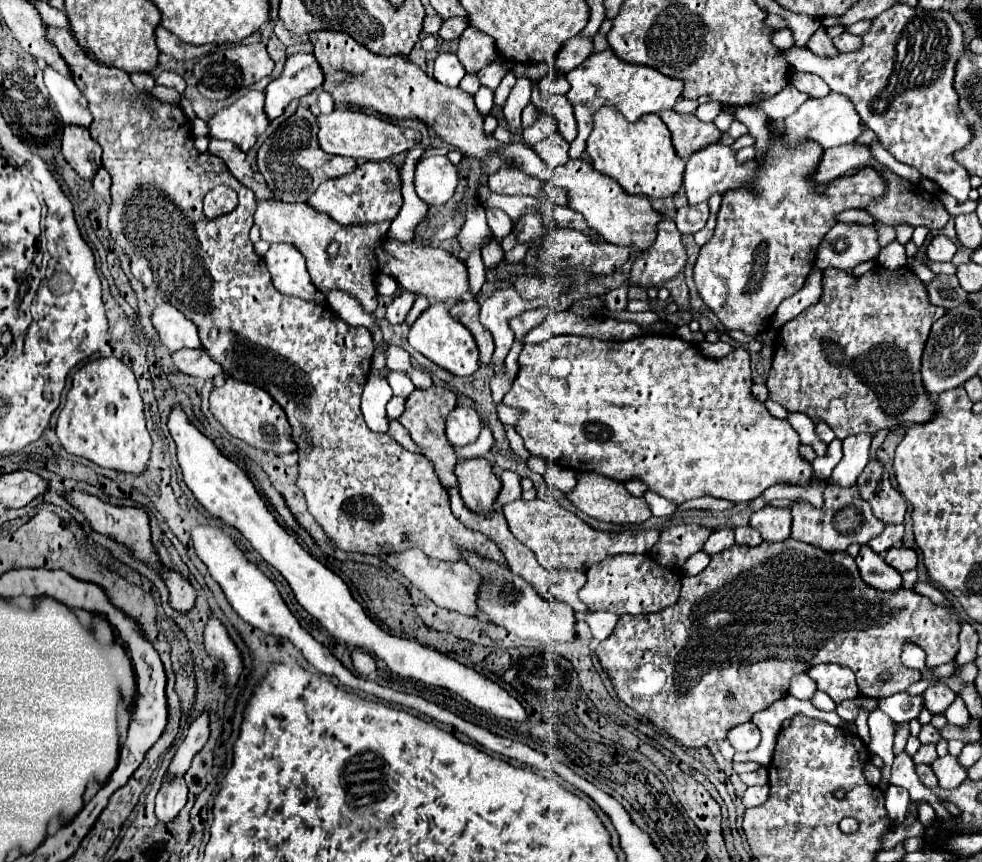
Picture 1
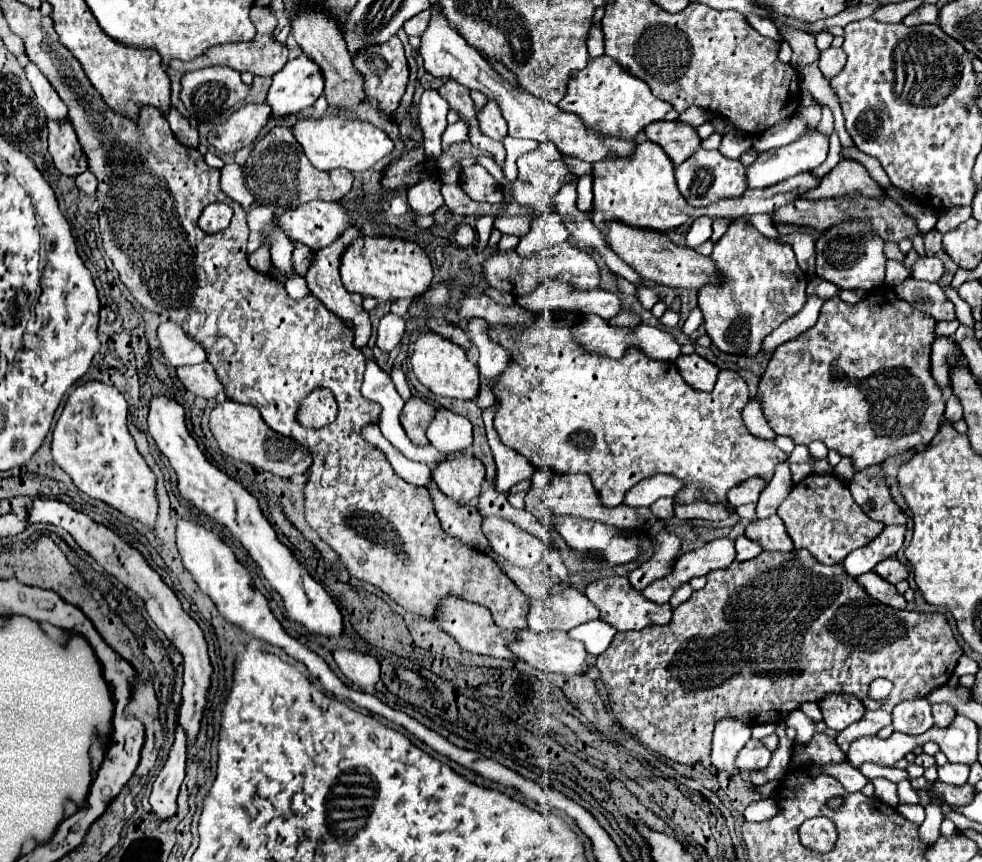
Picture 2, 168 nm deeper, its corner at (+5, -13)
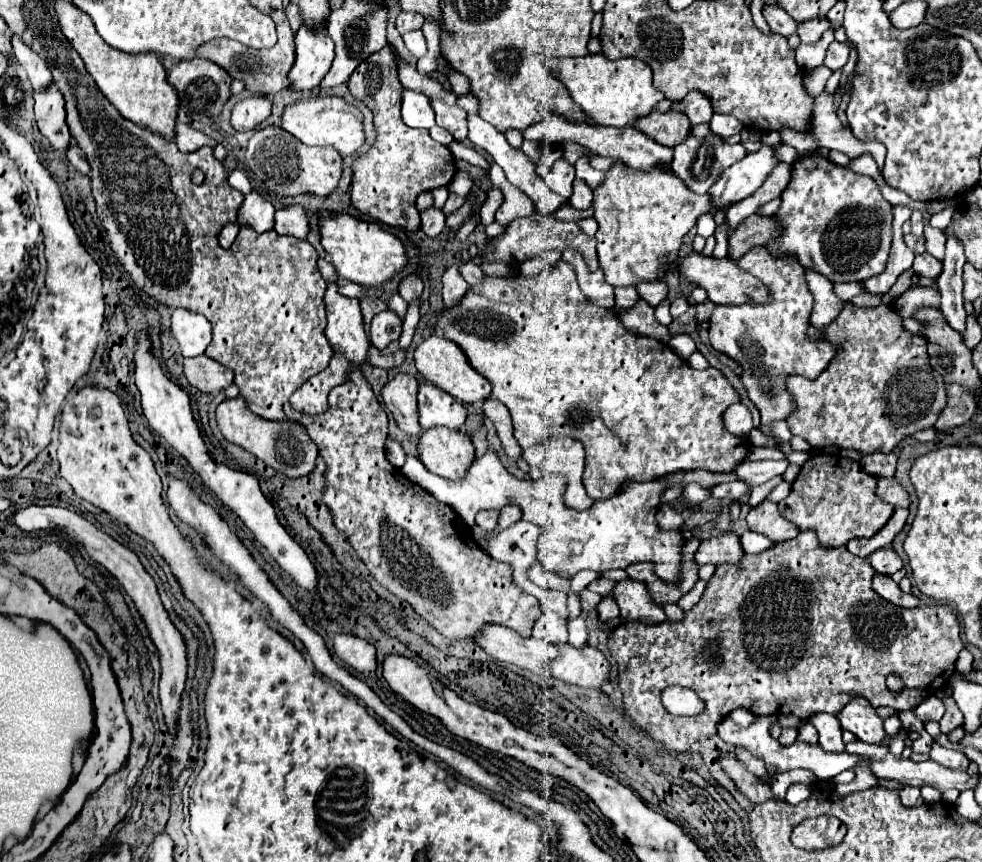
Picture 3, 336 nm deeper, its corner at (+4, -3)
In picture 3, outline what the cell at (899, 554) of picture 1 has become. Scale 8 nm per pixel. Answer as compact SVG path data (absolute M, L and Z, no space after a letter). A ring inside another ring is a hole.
M878 549L872 555L868 555L868 563L876 569L876 573L892 575L898 569L902 569L902 559L894 553L894 549Z

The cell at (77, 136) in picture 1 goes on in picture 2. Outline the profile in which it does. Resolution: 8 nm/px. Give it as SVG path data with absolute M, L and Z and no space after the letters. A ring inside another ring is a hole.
M47 121L49 127L49 153L59 173L67 177L77 177L85 173L87 155L83 153L73 125L69 121Z

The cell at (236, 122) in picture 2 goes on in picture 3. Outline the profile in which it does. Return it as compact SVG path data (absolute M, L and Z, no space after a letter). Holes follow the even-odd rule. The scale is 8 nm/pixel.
M246 97L240 99L232 109L232 127L236 131L256 129L272 109L272 101L268 97Z

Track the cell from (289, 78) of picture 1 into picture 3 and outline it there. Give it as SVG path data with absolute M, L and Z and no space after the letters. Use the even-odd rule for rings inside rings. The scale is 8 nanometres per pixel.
M302 23L296 31L296 63L290 71L292 89L304 91L320 85L334 59L334 41L326 31L326 23L314 29Z

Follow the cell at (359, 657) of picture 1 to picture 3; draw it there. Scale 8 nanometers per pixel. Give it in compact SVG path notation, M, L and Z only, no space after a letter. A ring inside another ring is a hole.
M336 635L334 653L344 665L358 673L376 671L376 649L364 639L358 639L354 635Z

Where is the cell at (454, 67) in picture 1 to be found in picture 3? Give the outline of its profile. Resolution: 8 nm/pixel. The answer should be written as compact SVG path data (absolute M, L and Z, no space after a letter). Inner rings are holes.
M404 91L402 93L402 121L412 129L430 129L436 125L434 109L430 99L418 91Z

